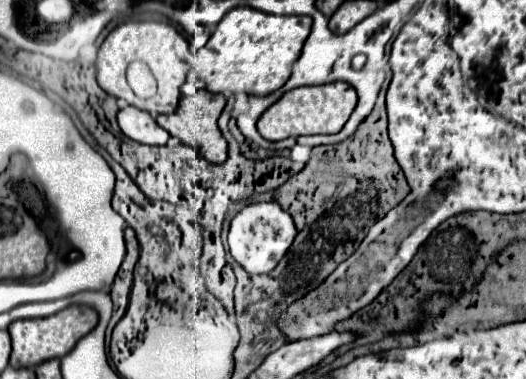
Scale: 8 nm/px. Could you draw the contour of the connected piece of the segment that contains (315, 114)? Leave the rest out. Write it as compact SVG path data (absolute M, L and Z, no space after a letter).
M343 81L327 83L319 87L297 87L293 91L287 91L277 103L273 103L259 117L257 129L267 141L279 141L279 139L299 137L299 135L339 133L347 123L349 115L353 113L355 105L357 105L357 93L351 85Z

